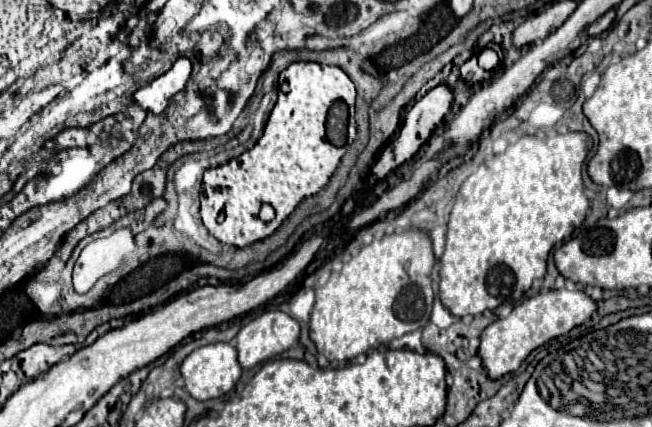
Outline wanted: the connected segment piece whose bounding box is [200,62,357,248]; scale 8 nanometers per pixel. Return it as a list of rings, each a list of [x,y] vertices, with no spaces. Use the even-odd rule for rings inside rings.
[[[294,62],[282,70],[278,100],[256,146],[238,158],[204,172],[200,214],[206,230],[220,242],[234,248],[244,248],[276,232],[300,200],[318,194],[328,184],[340,158],[344,156],[344,146],[334,146],[326,140],[326,116],[328,108],[336,100],[344,100],[348,106],[346,143],[352,144],[356,140],[356,96],[354,82],[338,66]],[[264,202],[276,210],[276,218],[272,222],[258,222],[258,210]]]

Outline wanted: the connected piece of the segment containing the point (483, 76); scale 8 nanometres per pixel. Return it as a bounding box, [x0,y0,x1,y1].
[460,52,498,84]

